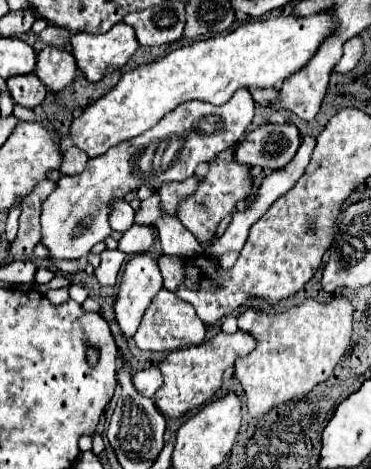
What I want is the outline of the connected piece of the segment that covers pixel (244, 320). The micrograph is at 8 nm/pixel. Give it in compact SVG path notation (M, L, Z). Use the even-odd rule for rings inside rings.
M335 297L329 303L317 303L313 299L307 299L303 305L293 307L285 313L277 313L277 315L257 315L257 311L253 311L253 308L242 307L242 309L242 313L237 317L238 327L241 331L253 335L257 347L247 357L235 361L233 377L243 387L247 413L255 419L271 413L273 409L277 409L279 405L287 403L293 397L309 393L319 383L327 381L327 377L331 377L335 365L343 357L351 341L353 307L345 297Z

